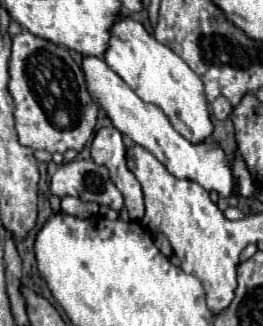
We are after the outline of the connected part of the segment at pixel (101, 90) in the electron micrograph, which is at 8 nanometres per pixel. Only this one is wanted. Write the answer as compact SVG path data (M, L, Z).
M84 57L82 69L86 75L88 89L94 99L102 105L106 115L110 117L112 125L126 137L130 137L136 145L150 151L174 177L196 181L206 191L216 191L220 197L232 197L238 193L238 183L232 175L232 165L226 153L220 149L216 141L200 141L192 143L184 139L172 125L164 111L152 103L144 103L106 63L102 57Z

